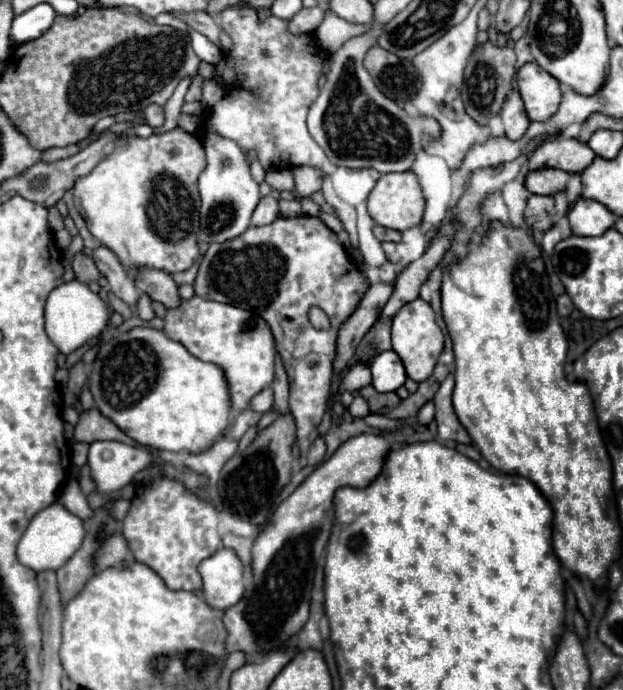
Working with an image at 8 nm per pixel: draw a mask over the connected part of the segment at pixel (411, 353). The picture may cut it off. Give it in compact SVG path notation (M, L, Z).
M416 298L414 302L404 304L398 310L398 314L392 318L392 350L400 356L400 360L404 362L404 368L412 380L422 382L432 374L432 370L438 362L438 356L442 352L442 346L444 346L444 334L442 334L440 326L436 324L432 306L428 302L424 302L422 298Z

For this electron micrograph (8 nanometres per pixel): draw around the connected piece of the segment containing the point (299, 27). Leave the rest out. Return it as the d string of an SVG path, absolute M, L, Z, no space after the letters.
M320 6L314 8L302 8L288 24L288 30L292 34L314 34L316 28L322 24L324 20L324 10Z

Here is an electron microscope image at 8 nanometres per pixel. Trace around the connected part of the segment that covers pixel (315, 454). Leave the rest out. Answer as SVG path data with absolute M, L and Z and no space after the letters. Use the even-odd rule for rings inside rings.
M316 438L316 442L310 446L310 452L308 452L308 464L316 468L324 460L324 454L326 454L326 444L322 438Z

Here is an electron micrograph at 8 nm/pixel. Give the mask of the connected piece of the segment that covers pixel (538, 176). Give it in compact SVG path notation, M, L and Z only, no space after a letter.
M536 170L536 172L526 172L524 186L528 192L538 194L538 196L552 196L558 192L564 192L570 182L570 174L562 170Z

